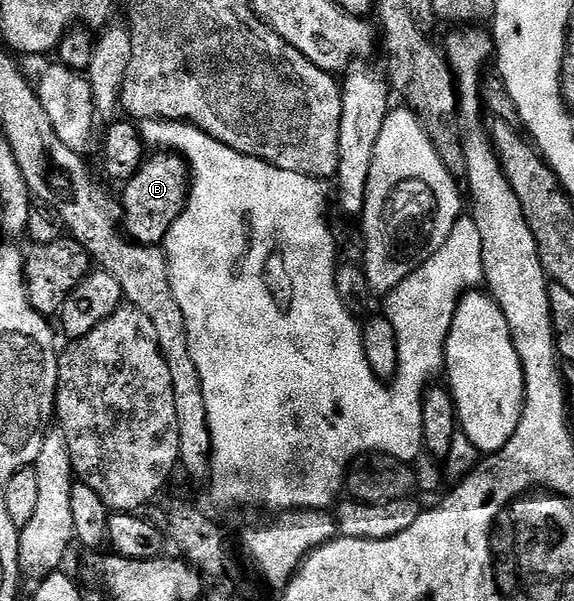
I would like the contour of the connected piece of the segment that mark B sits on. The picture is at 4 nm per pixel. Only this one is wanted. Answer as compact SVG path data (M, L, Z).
M160 150L157 153L157 156L149 155L137 172L123 185L122 228L127 239L137 244L163 245L170 234L170 226L174 226L188 201L188 161L179 152Z

